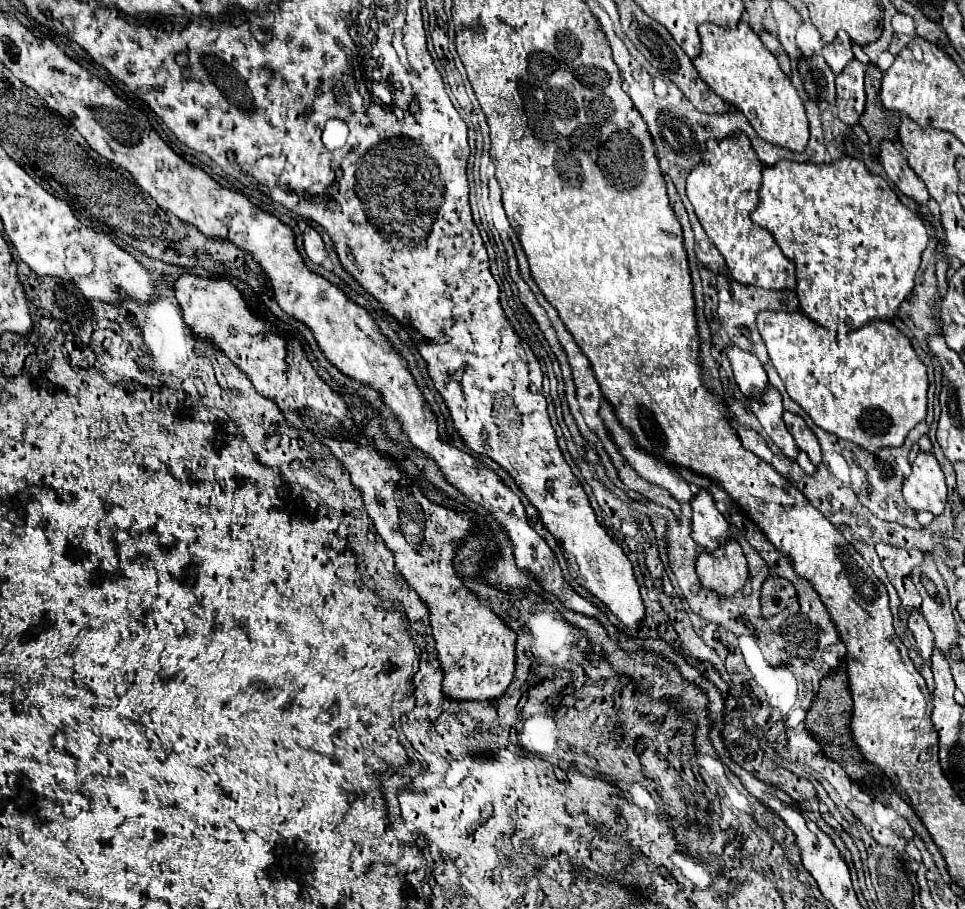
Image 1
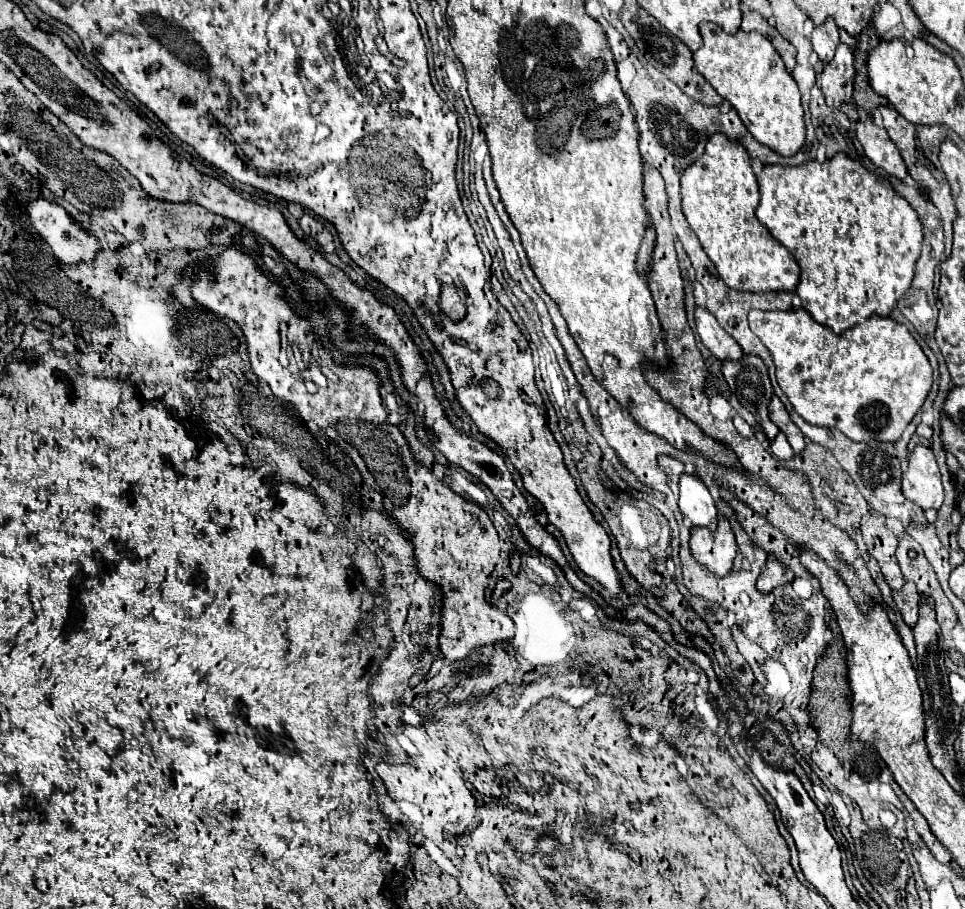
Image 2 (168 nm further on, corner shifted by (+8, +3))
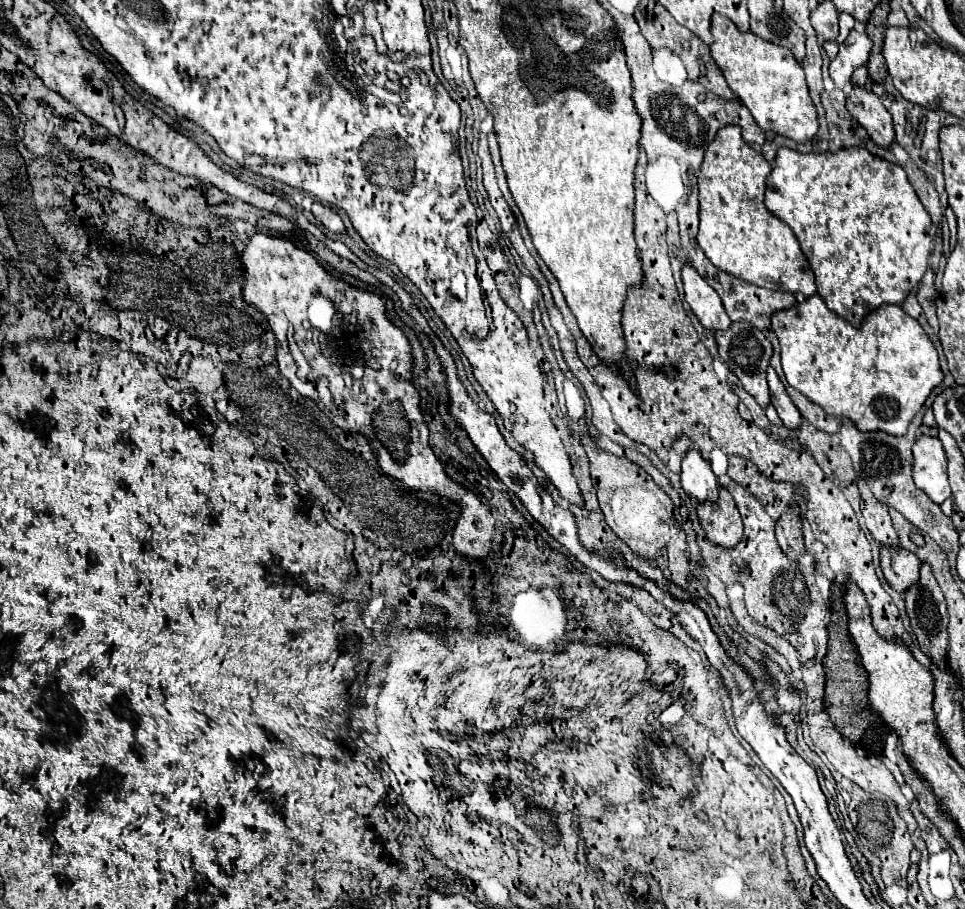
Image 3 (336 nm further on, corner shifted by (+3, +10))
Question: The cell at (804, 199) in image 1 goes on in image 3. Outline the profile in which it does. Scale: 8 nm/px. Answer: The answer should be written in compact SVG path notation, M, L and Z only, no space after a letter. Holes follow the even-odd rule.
M781 147L777 151L777 157L775 157L775 165L773 165L773 171L771 175L767 177L767 193L765 193L765 205L767 209L779 217L781 221L785 221L793 233L797 235L799 243L801 243L801 251L805 253L813 273L815 273L815 283L817 283L817 293L823 297L823 301L827 303L827 307L833 311L833 313L839 313L839 317L847 319L849 323L857 325L861 323L861 319L871 313L873 309L877 309L879 305L901 305L905 301L905 297L909 295L911 289L916 289L919 283L922 281L923 275L927 271L929 265L929 251L931 251L931 245L933 245L933 223L931 223L931 217L929 213L925 211L925 207L921 205L917 193L913 191L911 183L907 181L907 175L905 171L897 165L897 163L891 163L887 159L881 159L873 153L869 153L865 147L847 147L847 149L841 149L841 151L835 151L835 153L799 153L799 151L793 151L789 147Z

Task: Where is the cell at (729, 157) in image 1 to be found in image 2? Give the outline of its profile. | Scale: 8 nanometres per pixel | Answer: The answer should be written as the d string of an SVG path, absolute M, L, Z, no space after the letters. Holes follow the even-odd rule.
M724 134L710 136L704 154L682 174L680 196L688 224L700 238L704 252L714 262L726 286L748 292L796 288L800 276L796 260L772 238L754 214L760 200L758 182L750 168L750 156L738 140L730 140Z

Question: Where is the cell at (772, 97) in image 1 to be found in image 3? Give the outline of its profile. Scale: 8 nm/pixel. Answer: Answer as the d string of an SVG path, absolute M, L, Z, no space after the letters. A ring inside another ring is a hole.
M715 15L711 19L711 33L715 37L711 45L711 55L723 71L727 85L747 105L757 125L763 131L785 135L797 143L805 143L815 137L819 129L817 109L809 97L803 67L795 61L789 49L763 41L749 31L741 33L723 15Z

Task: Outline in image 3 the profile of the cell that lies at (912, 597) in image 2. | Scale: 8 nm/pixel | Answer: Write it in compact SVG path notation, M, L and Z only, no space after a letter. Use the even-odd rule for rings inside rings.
M881 547L879 549L881 555L881 569L885 579L889 581L889 585L903 593L903 589L907 589L907 585L913 585L915 579L919 579L919 557L903 547Z

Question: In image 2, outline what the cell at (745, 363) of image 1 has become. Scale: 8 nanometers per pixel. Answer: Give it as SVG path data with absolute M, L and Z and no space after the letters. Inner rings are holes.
M696 306L696 332L702 338L702 344L720 360L742 360L744 352L738 346L738 342L718 326L714 316L706 310Z

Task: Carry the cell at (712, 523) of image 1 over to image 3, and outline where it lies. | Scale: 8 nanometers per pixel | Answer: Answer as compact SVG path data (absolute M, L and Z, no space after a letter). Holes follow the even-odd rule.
M689 449L681 463L681 485L689 497L695 497L699 503L715 501L719 493L719 481L711 471L709 461L701 457L699 449Z

